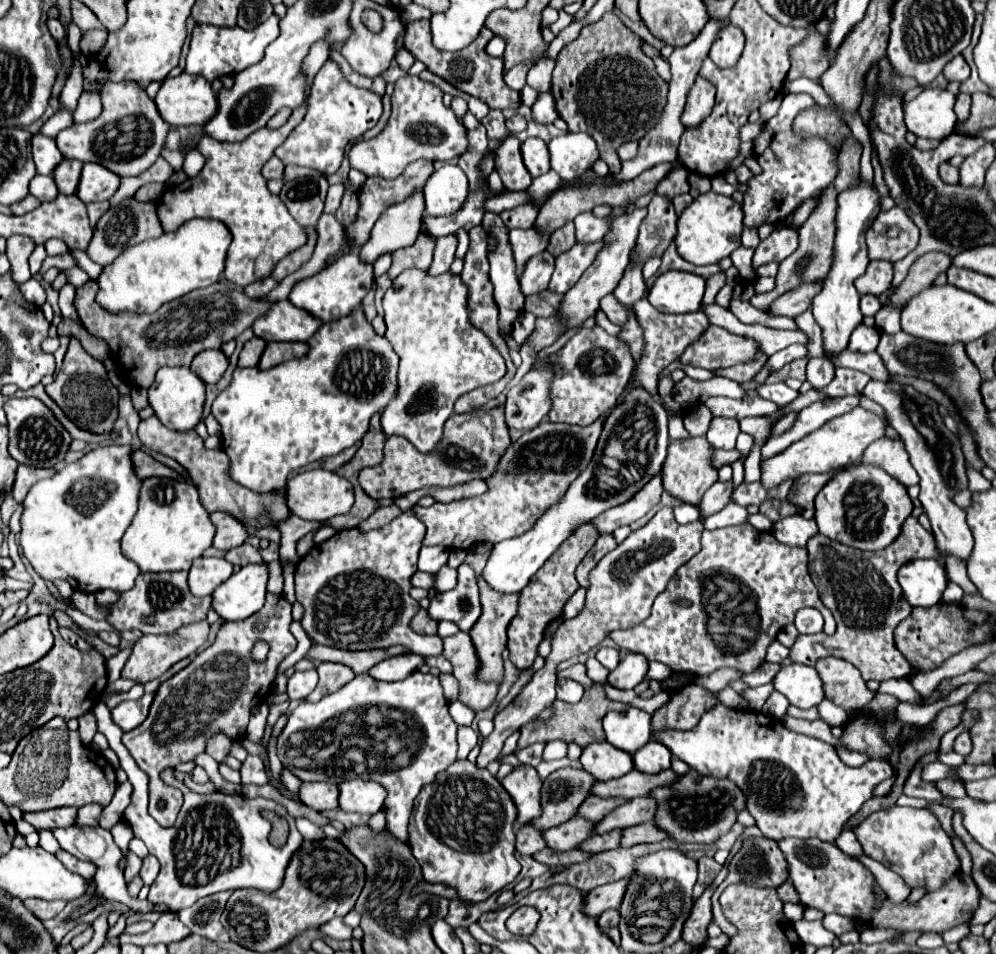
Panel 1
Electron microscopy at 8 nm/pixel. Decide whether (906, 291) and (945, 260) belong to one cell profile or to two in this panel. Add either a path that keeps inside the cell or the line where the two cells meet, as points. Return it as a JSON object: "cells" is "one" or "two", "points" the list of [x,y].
{"cells":"one","points":[[926,274]]}

